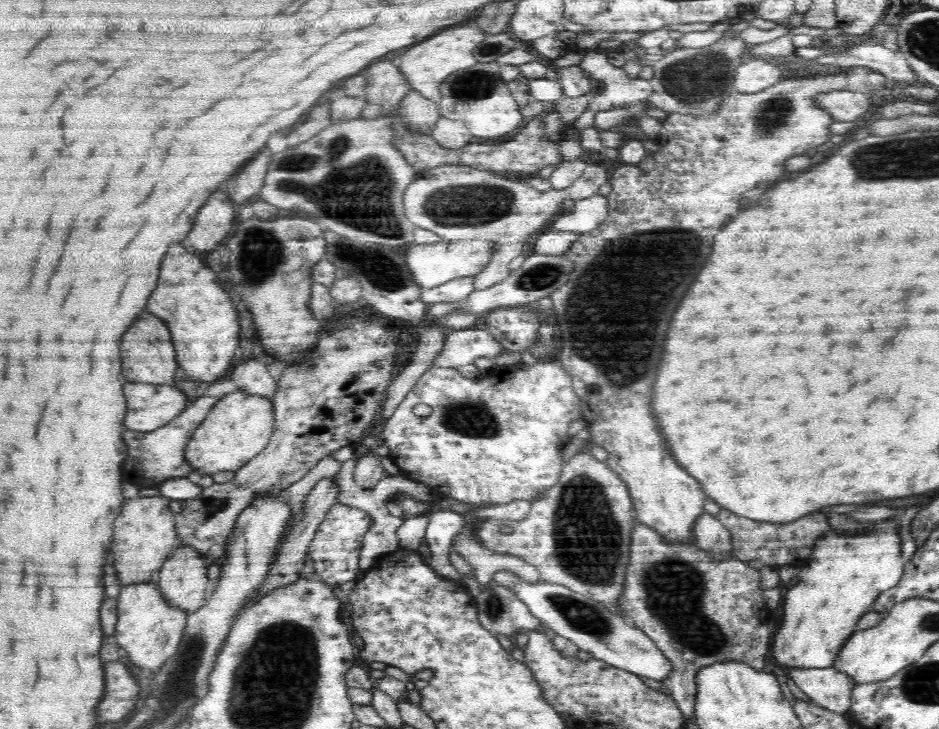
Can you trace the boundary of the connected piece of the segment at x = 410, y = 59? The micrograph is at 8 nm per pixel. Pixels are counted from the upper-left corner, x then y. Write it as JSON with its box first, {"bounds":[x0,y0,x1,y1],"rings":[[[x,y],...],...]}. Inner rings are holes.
{"bounds":[400,24,487,103],"rings":[[[456,24],[450,26],[428,40],[410,46],[402,56],[400,56],[400,70],[404,73],[404,78],[408,81],[409,87],[418,91],[432,102],[439,103],[441,94],[439,86],[449,77],[460,69],[467,69],[480,63],[480,57],[477,56],[476,50],[480,42],[486,38],[487,32],[474,24]]]}

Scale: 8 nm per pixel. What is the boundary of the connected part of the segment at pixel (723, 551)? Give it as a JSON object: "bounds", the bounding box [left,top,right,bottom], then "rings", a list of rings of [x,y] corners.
{"bounds":[692,513,734,558],"rings":[[[705,513],[694,522],[692,539],[698,548],[710,553],[712,558],[728,558],[734,549],[728,529],[717,519],[716,515]]]}

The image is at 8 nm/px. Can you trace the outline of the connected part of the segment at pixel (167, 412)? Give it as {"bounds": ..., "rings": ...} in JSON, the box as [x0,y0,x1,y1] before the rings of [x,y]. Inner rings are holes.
{"bounds":[124,384,188,432],"rings":[[[124,384],[128,402],[126,428],[138,432],[152,432],[177,418],[188,406],[188,398],[178,388],[168,384]]]}

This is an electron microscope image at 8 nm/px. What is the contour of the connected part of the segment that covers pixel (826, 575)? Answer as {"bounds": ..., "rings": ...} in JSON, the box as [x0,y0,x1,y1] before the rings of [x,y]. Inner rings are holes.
{"bounds":[771,520,905,669],"rings":[[[894,520],[874,524],[866,534],[850,538],[846,534],[828,532],[820,542],[816,542],[816,550],[812,552],[808,564],[800,570],[800,582],[786,592],[783,602],[784,622],[773,638],[771,656],[775,664],[786,668],[819,669],[832,667],[834,661],[855,634],[855,627],[860,618],[870,611],[876,598],[882,592],[896,586],[904,572],[905,561],[900,552],[900,538],[896,534]]]}

